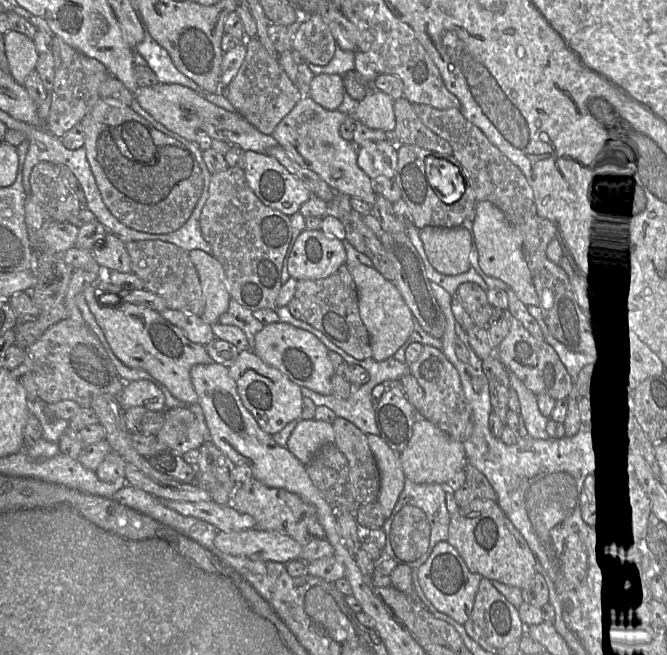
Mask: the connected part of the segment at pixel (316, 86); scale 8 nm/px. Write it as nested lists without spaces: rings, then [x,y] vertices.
[[[319,74],[312,79],[308,95],[320,106],[337,110],[343,101],[344,91],[343,76]]]

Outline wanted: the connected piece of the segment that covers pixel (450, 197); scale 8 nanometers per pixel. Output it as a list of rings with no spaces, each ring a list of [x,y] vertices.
[[[453,155],[452,159],[456,164],[432,160],[429,164],[429,183],[445,204],[458,201],[466,189],[465,171]]]

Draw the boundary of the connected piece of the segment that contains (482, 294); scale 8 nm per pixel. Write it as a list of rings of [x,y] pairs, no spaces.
[[[464,282],[459,285],[456,296],[475,325],[487,328],[493,314],[492,305],[487,298],[487,291],[476,283]]]

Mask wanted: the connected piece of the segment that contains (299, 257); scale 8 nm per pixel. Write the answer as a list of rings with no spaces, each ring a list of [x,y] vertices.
[[[305,229],[291,246],[287,261],[287,272],[296,280],[318,280],[333,274],[346,264],[347,253],[343,241],[326,235],[322,230]]]

